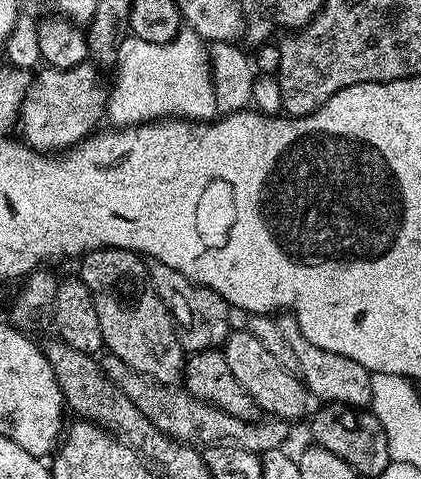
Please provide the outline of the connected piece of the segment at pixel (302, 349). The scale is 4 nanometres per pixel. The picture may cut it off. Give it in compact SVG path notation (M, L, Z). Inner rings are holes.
M289 314L277 317L280 334L284 334L288 346L296 353L298 363L297 375L306 386L306 391L318 402L328 404L351 404L354 408L366 408L372 398L372 382L367 368L360 366L360 362L352 362L352 358L344 358L344 354L332 354L332 350L320 350L320 346L312 346L304 338L296 318Z

